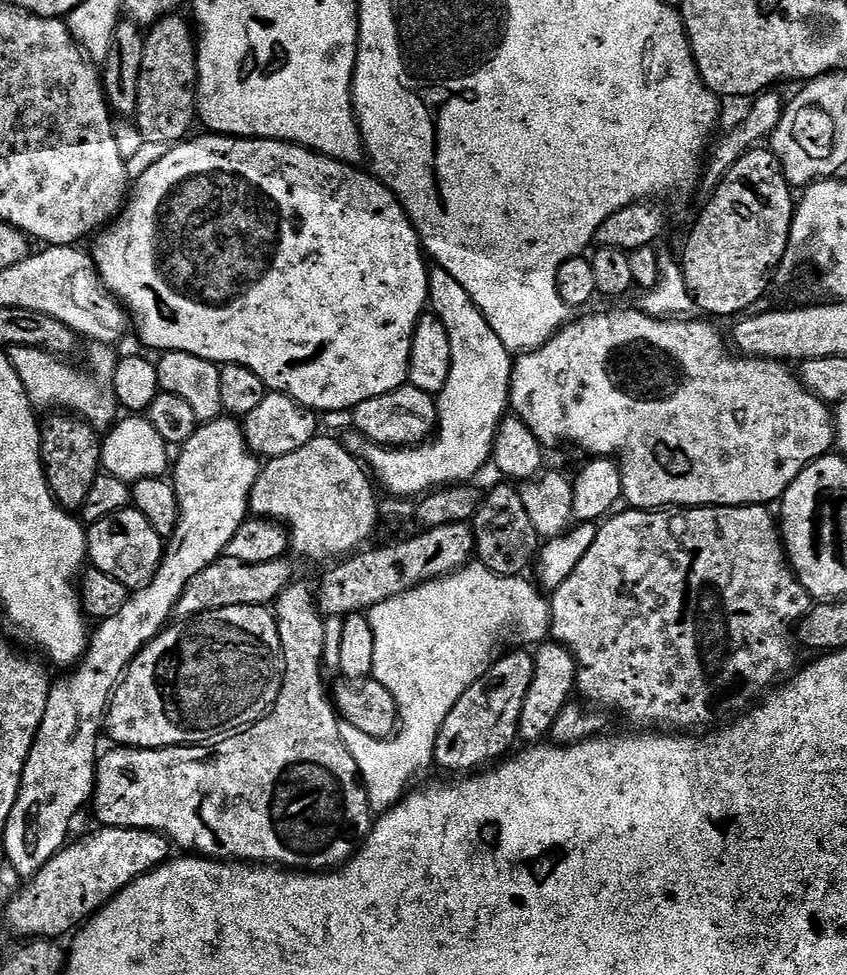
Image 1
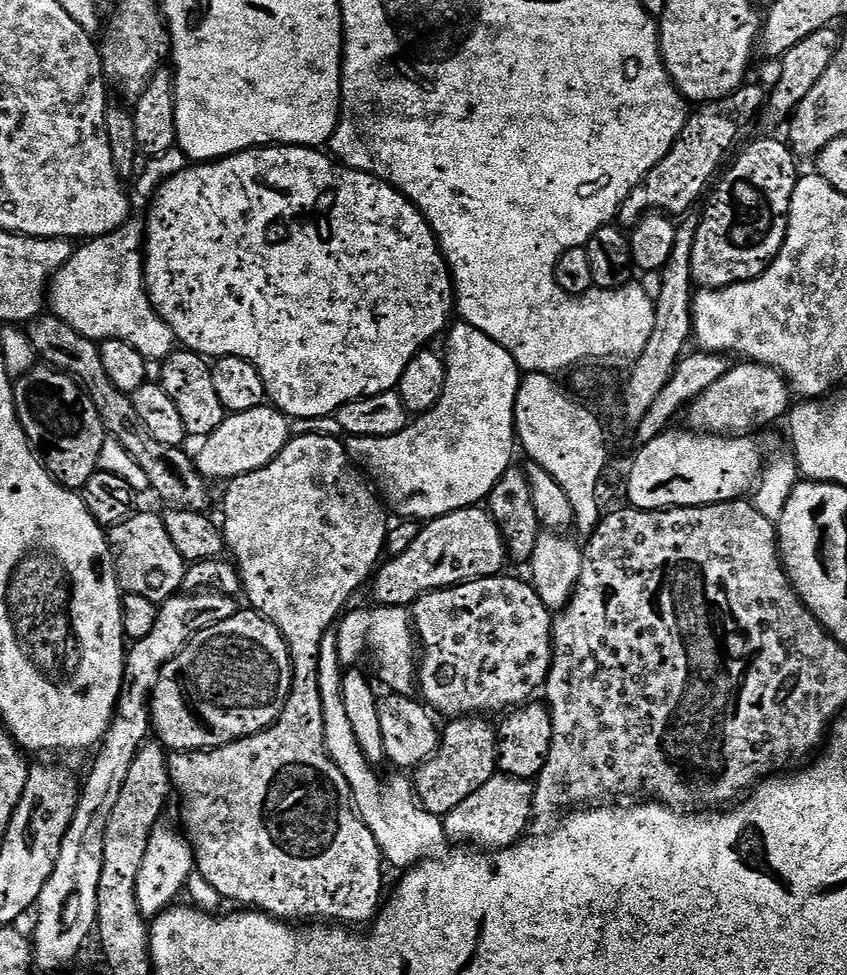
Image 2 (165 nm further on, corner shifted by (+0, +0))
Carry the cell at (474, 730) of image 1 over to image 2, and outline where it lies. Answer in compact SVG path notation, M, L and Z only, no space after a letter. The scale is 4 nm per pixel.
M476 714L449 719L445 723L448 724L445 728L443 725L436 755L431 756L415 769L416 797L420 799L426 810L430 810L430 814L441 818L446 817L498 772L496 754L498 732L484 720L487 719Z

